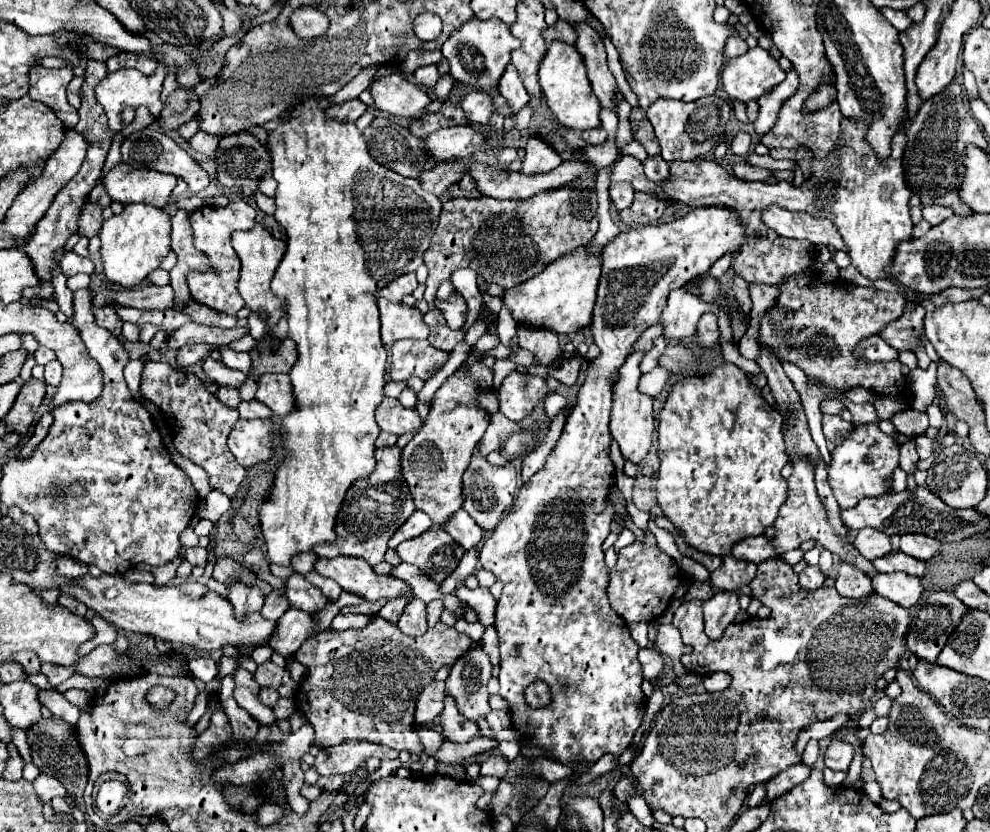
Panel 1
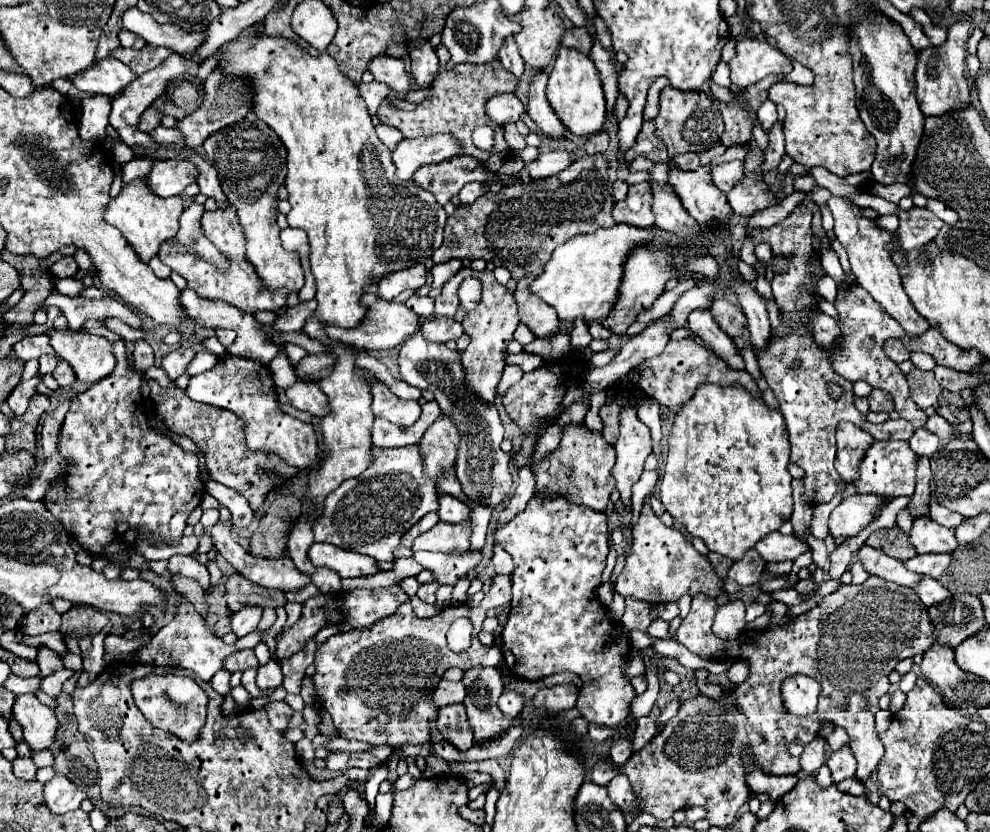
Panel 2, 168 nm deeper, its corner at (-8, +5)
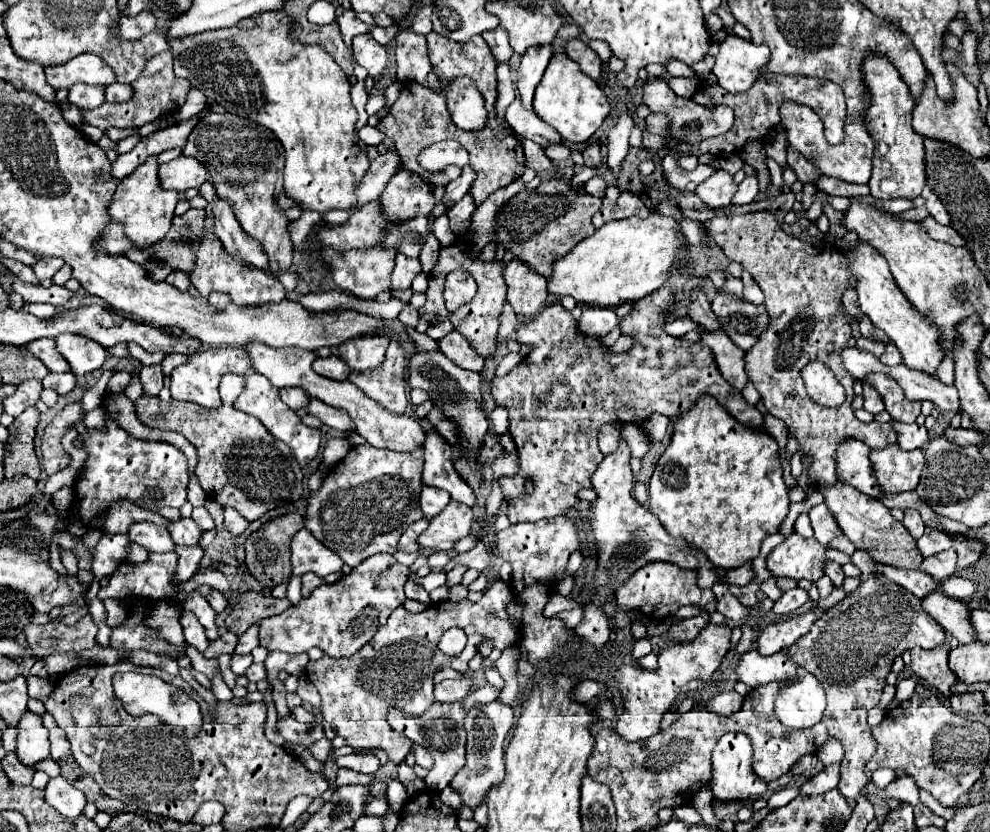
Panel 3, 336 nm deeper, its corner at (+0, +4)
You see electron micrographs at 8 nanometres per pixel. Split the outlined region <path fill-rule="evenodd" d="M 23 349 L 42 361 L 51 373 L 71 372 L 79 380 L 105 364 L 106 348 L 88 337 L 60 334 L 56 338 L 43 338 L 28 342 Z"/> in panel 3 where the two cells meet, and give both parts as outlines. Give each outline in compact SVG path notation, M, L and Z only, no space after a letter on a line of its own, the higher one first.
M60 334L55 338L56 350L68 361L71 373L79 380L87 373L94 372L105 364L106 348L88 337Z
M43 338L28 342L23 349L31 356L37 357L37 360L42 361L51 373L71 372L68 361L65 361L56 347L55 338Z

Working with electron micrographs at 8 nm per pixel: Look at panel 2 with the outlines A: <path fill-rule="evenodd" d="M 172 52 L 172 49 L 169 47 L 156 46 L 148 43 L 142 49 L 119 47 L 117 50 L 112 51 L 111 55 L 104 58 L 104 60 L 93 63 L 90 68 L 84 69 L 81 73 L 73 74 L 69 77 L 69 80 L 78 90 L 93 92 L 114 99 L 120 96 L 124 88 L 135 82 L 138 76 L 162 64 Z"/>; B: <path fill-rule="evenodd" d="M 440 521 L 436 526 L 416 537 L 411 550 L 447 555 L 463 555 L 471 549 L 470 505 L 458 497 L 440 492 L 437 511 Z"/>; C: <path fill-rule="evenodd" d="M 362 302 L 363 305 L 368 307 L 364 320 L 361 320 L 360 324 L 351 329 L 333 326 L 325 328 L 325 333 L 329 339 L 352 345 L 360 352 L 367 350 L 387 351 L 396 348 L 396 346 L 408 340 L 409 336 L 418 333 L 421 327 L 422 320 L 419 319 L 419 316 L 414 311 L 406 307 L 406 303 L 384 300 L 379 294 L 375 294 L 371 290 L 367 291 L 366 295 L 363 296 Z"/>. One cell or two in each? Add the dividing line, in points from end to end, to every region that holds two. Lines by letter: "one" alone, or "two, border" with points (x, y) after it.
A: two, border (110, 55), (120, 59), (138, 75)
B: two, border (440, 521), (450, 523), (458, 523), (466, 519), (469, 521)
C: one

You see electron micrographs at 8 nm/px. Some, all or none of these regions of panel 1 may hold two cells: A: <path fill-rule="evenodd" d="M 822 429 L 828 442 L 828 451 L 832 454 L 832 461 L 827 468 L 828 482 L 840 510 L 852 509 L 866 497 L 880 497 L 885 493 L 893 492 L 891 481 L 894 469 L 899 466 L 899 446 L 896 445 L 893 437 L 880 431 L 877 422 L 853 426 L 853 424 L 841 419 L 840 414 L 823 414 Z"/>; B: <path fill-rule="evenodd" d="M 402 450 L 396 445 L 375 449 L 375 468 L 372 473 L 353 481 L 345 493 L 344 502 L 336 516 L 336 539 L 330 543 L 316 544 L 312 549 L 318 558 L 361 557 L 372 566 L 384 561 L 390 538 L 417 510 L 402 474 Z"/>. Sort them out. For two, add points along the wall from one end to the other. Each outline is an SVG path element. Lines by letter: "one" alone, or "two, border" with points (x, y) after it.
A: two, border (853, 426), (849, 434), (830, 451)
B: one

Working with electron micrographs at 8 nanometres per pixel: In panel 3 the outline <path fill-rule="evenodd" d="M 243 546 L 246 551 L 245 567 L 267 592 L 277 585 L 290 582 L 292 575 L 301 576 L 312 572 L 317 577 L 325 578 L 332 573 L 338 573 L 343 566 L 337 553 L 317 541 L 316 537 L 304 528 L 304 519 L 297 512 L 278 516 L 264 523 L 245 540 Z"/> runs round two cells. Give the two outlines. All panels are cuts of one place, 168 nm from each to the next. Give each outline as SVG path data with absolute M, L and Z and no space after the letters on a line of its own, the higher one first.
M291 512L264 523L245 540L245 567L267 592L277 585L290 582L293 575L291 542L294 534L301 528L304 528L303 517L297 512Z
M305 528L294 534L291 542L291 562L293 575L301 576L312 572L321 578L338 573L343 566L337 553L317 541Z

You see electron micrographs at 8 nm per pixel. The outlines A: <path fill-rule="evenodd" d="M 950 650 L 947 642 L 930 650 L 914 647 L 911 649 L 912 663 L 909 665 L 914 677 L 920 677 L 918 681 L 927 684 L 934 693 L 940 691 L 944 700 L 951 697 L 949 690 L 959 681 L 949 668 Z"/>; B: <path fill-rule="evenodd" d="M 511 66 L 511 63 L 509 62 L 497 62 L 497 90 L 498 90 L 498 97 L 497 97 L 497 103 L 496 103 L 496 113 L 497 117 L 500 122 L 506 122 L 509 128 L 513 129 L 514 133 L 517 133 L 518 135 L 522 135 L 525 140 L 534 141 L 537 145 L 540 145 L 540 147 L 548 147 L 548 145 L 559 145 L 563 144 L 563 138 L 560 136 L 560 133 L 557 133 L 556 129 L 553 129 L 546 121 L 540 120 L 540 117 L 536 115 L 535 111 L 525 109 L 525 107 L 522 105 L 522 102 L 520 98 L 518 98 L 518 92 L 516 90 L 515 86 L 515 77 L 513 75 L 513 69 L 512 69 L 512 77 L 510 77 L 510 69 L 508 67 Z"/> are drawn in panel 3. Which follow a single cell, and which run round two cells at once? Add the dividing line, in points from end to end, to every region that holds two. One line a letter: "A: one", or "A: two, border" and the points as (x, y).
A: one
B: two, border (517, 97), (506, 107), (506, 121)

